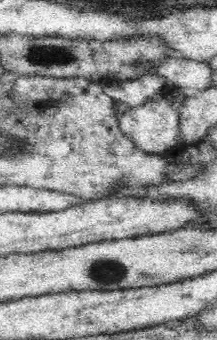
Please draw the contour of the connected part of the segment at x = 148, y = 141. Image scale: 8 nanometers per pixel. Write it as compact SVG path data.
M169 89L156 94L142 106L129 108L119 117L119 125L122 132L138 147L147 153L163 153L165 150L176 147L178 142L178 110L185 101L184 95L178 95L171 103L168 97Z

